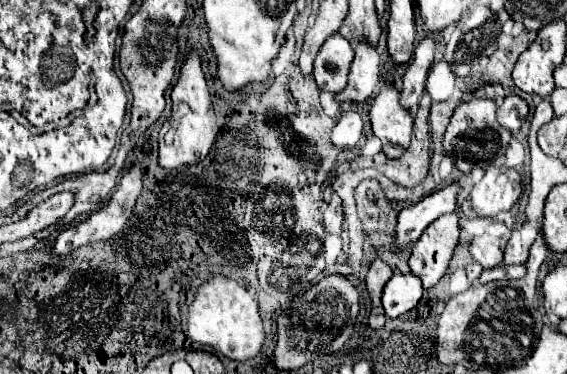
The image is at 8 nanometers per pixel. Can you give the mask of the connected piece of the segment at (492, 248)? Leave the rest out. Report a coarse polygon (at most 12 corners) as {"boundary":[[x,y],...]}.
{"boundary":[[501,221],[473,237],[469,251],[491,269],[503,261],[511,237]]}

